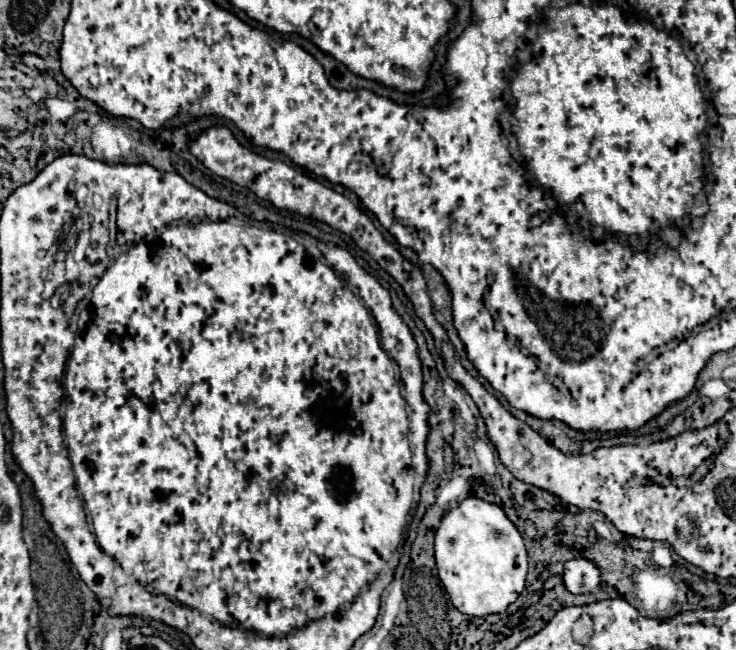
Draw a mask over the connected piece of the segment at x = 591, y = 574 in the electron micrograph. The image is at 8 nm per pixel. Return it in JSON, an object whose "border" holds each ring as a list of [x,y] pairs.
{"border":[[[572,559],[564,569],[564,585],[570,593],[590,593],[600,585],[600,571],[588,559]]]}

